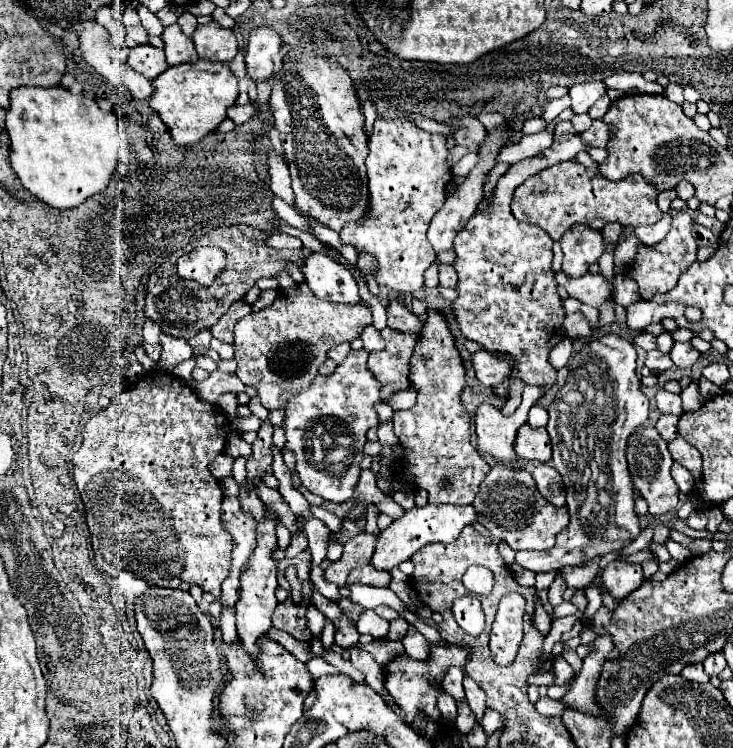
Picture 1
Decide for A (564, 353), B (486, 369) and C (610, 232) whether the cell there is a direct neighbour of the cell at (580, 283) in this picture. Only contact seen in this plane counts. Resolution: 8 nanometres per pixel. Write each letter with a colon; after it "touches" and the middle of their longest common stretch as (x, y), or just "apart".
A: apart
B: apart
C: apart

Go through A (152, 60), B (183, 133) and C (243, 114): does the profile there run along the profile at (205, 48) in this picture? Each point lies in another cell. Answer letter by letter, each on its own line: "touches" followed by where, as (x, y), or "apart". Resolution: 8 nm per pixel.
A: apart
B: touches (212, 60)
C: apart

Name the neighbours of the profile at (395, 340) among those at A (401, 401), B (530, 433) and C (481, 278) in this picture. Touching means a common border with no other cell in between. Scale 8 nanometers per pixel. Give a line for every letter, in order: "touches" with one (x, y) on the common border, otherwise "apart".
A: touches (398, 391)
B: apart
C: apart

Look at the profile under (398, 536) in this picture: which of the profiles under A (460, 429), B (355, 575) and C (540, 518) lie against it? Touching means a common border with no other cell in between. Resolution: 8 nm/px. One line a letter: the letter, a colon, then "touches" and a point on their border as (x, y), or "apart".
A: touches (449, 504)
B: touches (378, 569)
C: touches (476, 511)

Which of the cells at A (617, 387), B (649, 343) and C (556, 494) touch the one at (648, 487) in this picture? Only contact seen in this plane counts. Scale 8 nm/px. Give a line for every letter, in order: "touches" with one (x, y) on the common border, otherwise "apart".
A: touches (625, 456)
B: apart
C: apart

